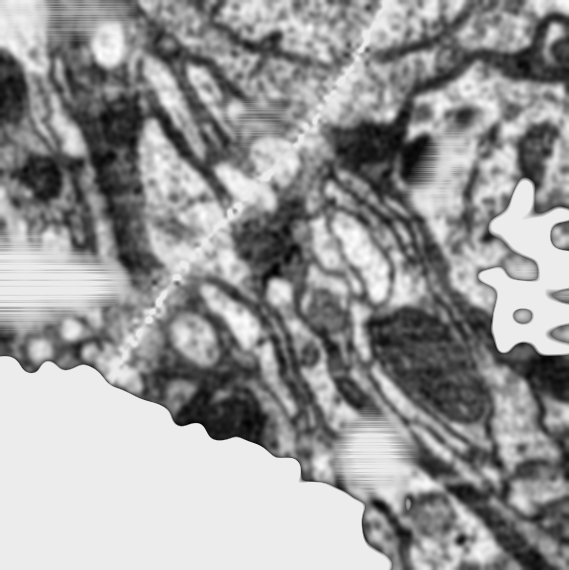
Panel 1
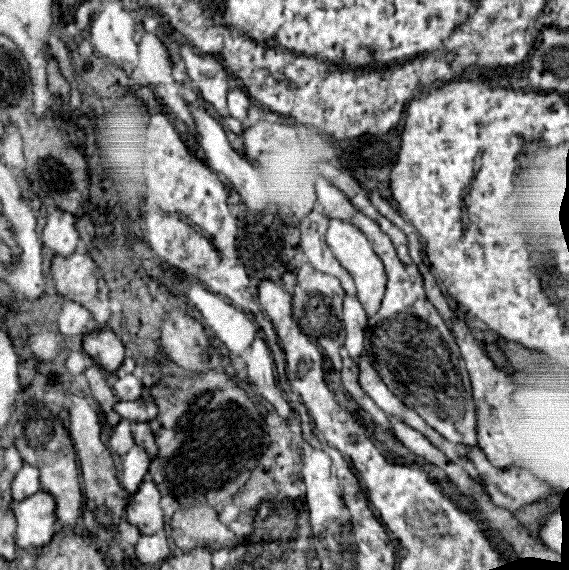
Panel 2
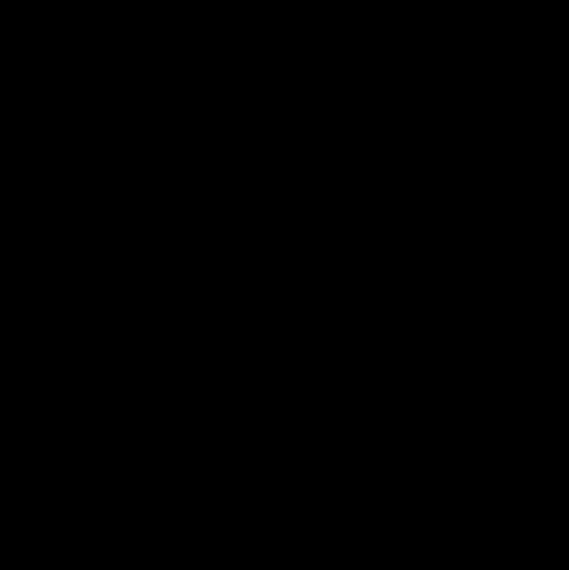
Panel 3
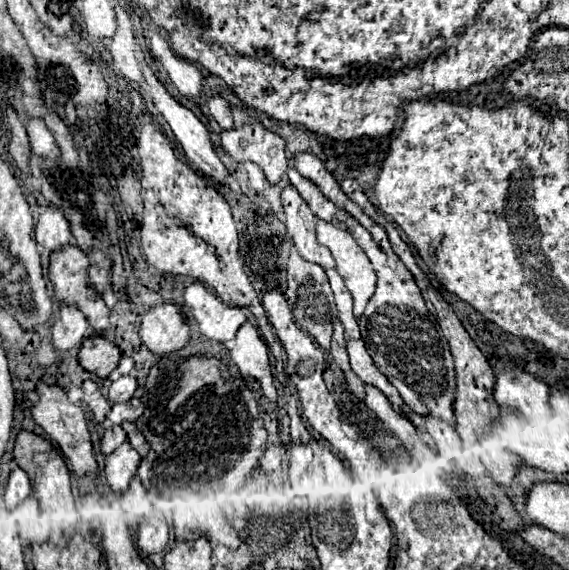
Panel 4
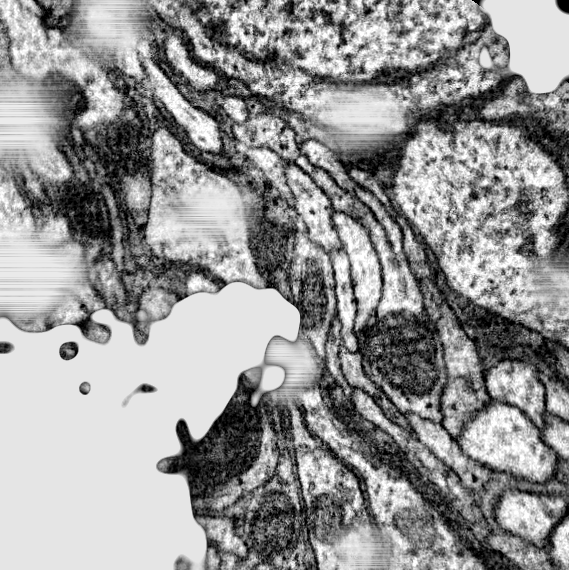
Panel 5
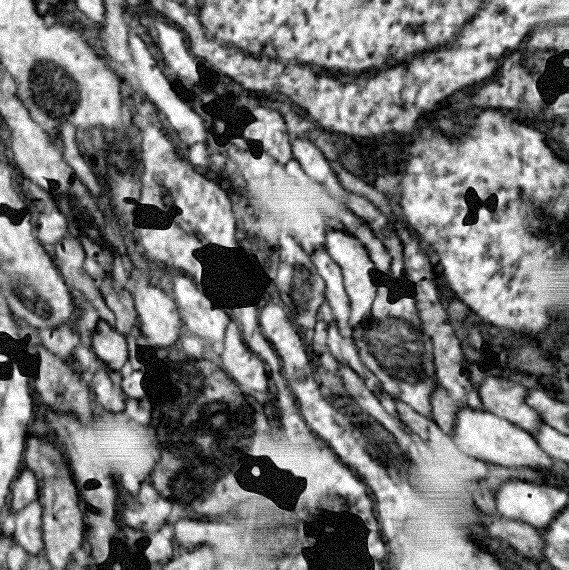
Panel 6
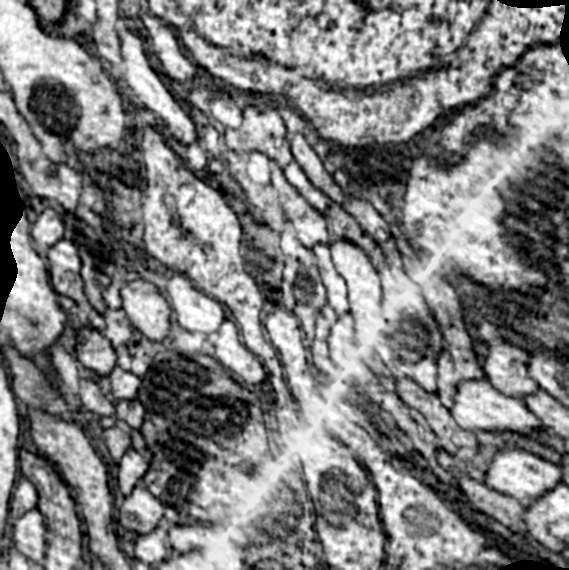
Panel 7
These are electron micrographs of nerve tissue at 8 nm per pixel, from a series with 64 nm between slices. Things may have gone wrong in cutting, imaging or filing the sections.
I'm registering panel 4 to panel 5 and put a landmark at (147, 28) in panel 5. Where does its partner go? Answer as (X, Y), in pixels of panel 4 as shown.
(133, 19)

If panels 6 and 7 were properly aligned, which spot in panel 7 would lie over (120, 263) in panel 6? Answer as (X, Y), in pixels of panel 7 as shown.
(116, 269)

